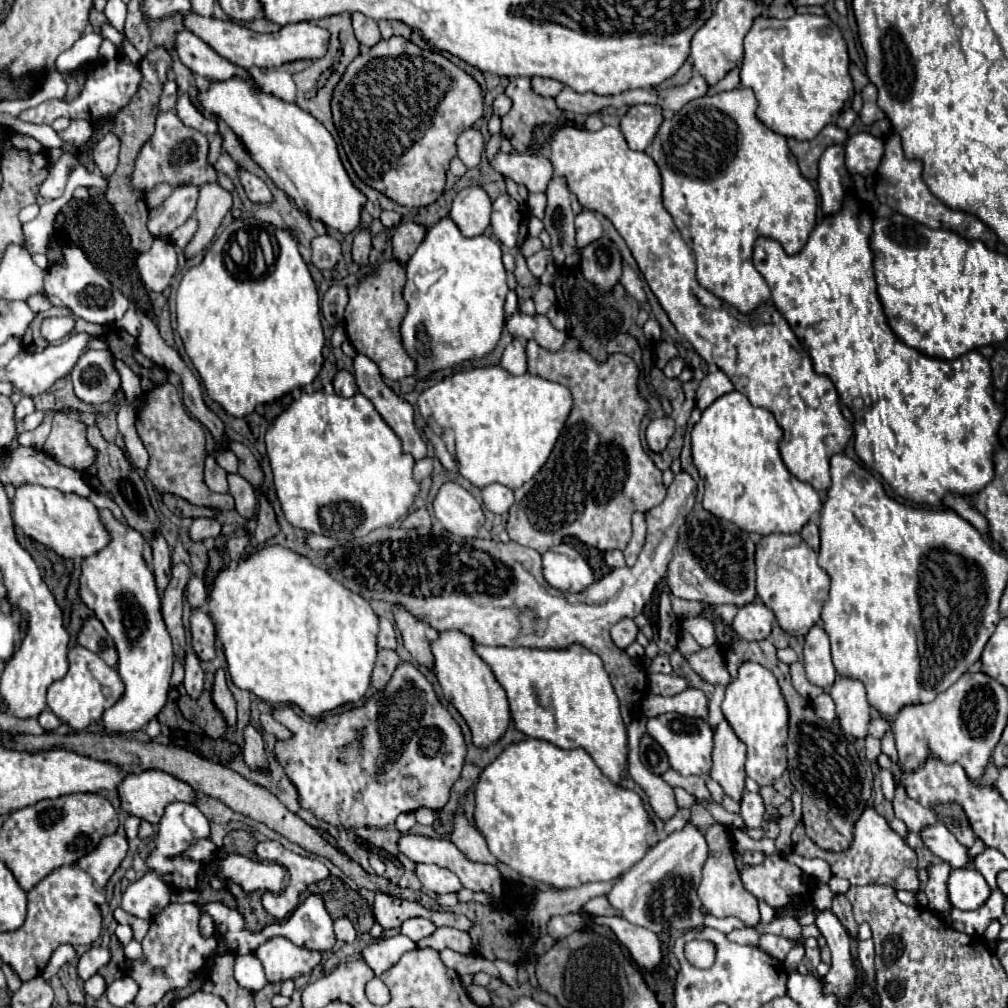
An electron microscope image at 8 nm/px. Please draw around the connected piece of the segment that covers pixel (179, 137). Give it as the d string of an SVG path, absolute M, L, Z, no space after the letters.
M164 111L156 119L156 131L150 137L150 141L142 147L136 169L132 175L132 185L148 193L158 183L168 183L172 187L180 185L202 185L202 183L214 183L216 171L208 163L208 139L200 131L194 131L192 127L186 127L174 111Z

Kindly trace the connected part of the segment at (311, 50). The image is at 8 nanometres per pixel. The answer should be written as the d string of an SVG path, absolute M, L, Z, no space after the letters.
M196 13L184 15L184 25L194 35L198 35L204 43L208 43L218 55L222 55L224 59L244 69L250 69L250 67L270 69L270 67L280 67L282 63L290 63L298 59L320 59L322 55L326 55L326 47L330 43L330 33L308 21L284 25L278 33L268 33L268 35L256 33L236 21L220 21L216 17L202 17Z

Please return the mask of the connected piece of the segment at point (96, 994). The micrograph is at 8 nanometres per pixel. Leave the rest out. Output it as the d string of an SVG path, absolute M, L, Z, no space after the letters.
M94 975L88 981L84 981L84 993L90 995L92 999L100 999L104 995L104 991L106 991L106 983L104 983L102 975Z

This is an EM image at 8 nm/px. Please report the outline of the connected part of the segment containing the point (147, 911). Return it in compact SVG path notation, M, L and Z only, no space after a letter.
M148 871L142 879L128 885L120 907L134 917L152 921L154 915L158 915L170 903L170 893L172 889L166 885L166 881L158 873Z

